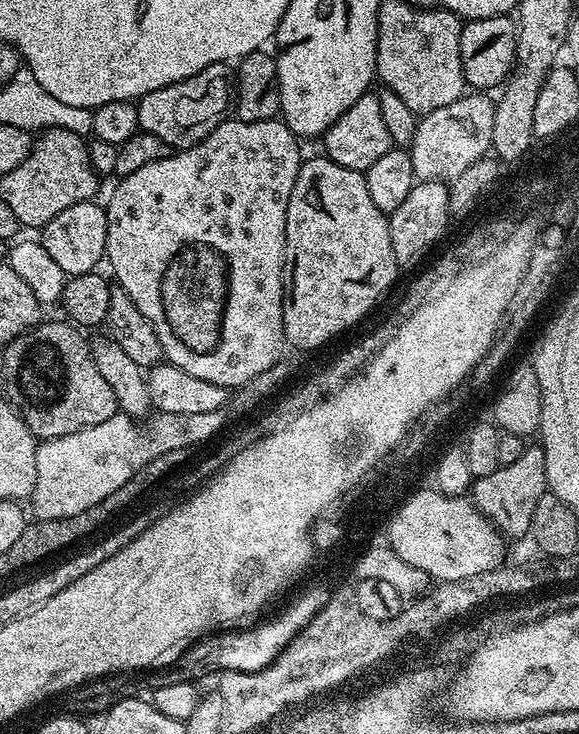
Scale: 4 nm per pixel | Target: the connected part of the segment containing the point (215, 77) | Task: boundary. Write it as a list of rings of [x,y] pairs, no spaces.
[[[227,63],[211,64],[190,78],[150,90],[150,94],[135,101],[139,131],[154,134],[154,138],[166,142],[173,150],[192,148],[229,115],[234,104],[233,76],[233,69]]]

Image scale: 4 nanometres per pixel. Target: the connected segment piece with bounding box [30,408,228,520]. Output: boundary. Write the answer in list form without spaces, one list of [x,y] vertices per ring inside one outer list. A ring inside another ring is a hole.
[[[223,408],[205,414],[157,413],[145,433],[140,432],[133,417],[118,412],[96,426],[78,430],[78,434],[66,434],[52,441],[40,440],[36,446],[36,488],[30,497],[30,504],[36,507],[35,515],[49,520],[82,514],[82,510],[114,494],[114,490],[125,484],[141,464],[150,462],[157,453],[188,448],[195,440],[208,440],[216,435],[228,420],[227,412]],[[147,435],[156,436],[156,444]]]

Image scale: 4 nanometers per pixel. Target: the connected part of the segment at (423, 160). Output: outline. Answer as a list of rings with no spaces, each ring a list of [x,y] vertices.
[[[465,94],[450,102],[450,106],[442,106],[442,110],[419,117],[410,151],[414,170],[420,180],[451,182],[468,166],[489,155],[496,105],[484,96],[487,95]]]

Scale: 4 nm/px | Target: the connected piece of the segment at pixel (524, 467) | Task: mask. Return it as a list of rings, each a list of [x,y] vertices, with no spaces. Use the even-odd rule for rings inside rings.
[[[525,447],[521,456],[509,464],[500,464],[489,476],[481,476],[470,489],[471,499],[480,513],[487,516],[505,537],[528,536],[532,530],[535,506],[542,494],[549,491],[544,449]]]

